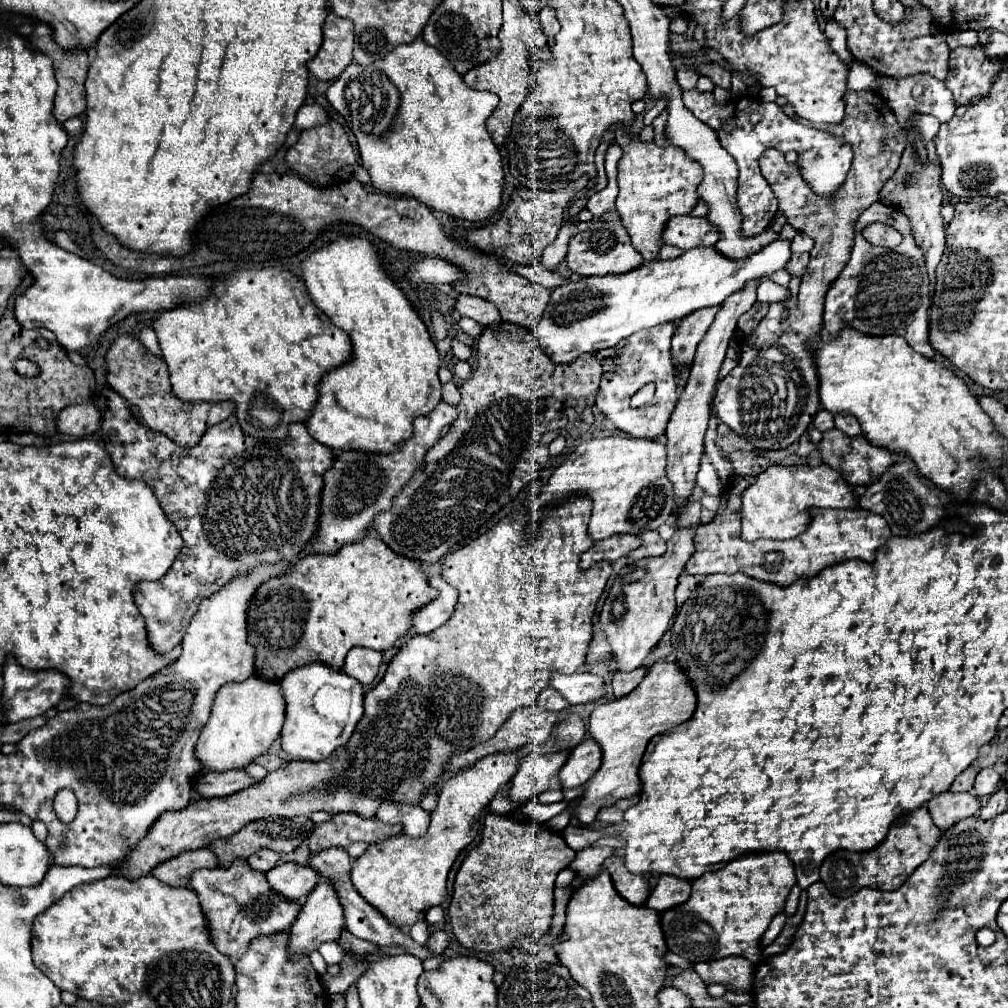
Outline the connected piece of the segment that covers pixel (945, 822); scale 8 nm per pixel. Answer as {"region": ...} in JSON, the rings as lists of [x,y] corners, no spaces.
{"region":[[[943,792],[937,798],[927,802],[927,808],[931,812],[933,822],[941,828],[941,830],[949,830],[949,826],[957,824],[959,820],[971,818],[971,816],[979,816],[979,800],[969,794],[969,792]]]}

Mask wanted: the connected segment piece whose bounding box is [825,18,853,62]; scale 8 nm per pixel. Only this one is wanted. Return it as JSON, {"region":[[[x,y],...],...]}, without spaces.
{"region":[[[831,18],[831,20],[827,22],[827,26],[825,26],[825,34],[827,34],[827,38],[831,40],[831,46],[833,46],[833,50],[839,54],[839,58],[845,60],[845,62],[851,62],[853,58],[851,58],[847,46],[845,46],[845,40],[847,40],[845,28]]]}

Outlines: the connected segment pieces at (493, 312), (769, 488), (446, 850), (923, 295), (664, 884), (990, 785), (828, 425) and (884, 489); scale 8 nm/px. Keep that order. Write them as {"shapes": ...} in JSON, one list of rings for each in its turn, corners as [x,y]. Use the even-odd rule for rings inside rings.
{"shapes":[[[[463,294],[457,296],[455,310],[461,316],[473,318],[481,326],[491,326],[491,324],[501,322],[501,316],[499,316],[499,310],[495,308],[495,304],[491,304],[489,300],[477,298],[477,296],[463,296]]],[[[771,466],[743,492],[743,540],[789,540],[805,532],[811,508],[857,508],[857,500],[839,470],[819,466]]],[[[501,752],[501,754],[491,754],[491,756],[481,758],[471,768],[449,778],[439,792],[437,808],[431,812],[431,824],[429,824],[429,830],[425,832],[425,836],[421,836],[417,840],[413,840],[405,834],[393,836],[385,842],[371,844],[369,850],[353,862],[351,882],[353,882],[355,890],[365,900],[369,900],[369,904],[373,904],[393,926],[399,926],[399,928],[413,926],[431,906],[443,904],[443,900],[447,898],[447,874],[449,874],[455,858],[459,856],[459,852],[465,846],[469,846],[475,840],[475,836],[479,832],[479,816],[481,816],[483,808],[493,800],[497,790],[511,780],[511,776],[515,772],[517,772],[517,754]]],[[[875,202],[861,214],[861,218],[855,224],[855,232],[857,232],[857,238],[855,238],[855,246],[853,246],[853,252],[851,252],[851,260],[843,268],[839,278],[831,284],[831,288],[829,288],[827,296],[825,296],[825,316],[823,316],[825,318],[825,322],[823,322],[825,330],[829,332],[831,338],[835,338],[843,330],[843,326],[849,326],[849,328],[853,328],[853,330],[857,330],[861,334],[869,334],[869,336],[889,336],[889,334],[903,336],[915,352],[919,352],[925,358],[933,358],[935,350],[933,350],[933,346],[927,340],[929,276],[927,276],[927,270],[925,270],[925,258],[921,254],[921,248],[917,246],[917,242],[913,238],[913,232],[909,230],[909,220],[905,218],[905,214],[901,214],[893,206],[885,206],[881,202]],[[875,222],[883,222],[883,224],[889,224],[895,230],[899,230],[901,236],[903,236],[903,242],[897,248],[871,246],[861,236],[861,230],[865,226],[869,226],[869,224],[875,224]]],[[[661,876],[655,890],[647,898],[645,906],[653,908],[655,912],[665,912],[685,902],[689,894],[691,894],[691,882],[683,882],[681,878],[675,876]]],[[[983,768],[977,774],[975,786],[973,786],[973,794],[981,796],[981,798],[983,796],[991,796],[999,788],[999,782],[1001,782],[1001,776],[993,768]]],[[[819,410],[815,420],[813,420],[813,426],[819,430],[819,432],[825,432],[825,430],[831,430],[833,428],[833,414],[829,414],[827,410]]],[[[899,456],[899,460],[881,476],[879,482],[867,486],[865,496],[861,498],[861,508],[883,516],[891,528],[893,536],[917,536],[939,524],[945,514],[945,506],[951,496],[939,490],[933,482],[923,478],[911,458]]]]}

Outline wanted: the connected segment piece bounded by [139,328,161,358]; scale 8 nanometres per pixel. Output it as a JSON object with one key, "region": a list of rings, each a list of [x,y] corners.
{"region":[[[143,328],[143,330],[141,330],[141,334],[139,334],[139,338],[141,338],[143,346],[145,346],[151,354],[155,354],[155,356],[159,356],[159,358],[161,358],[159,340],[157,340],[157,336],[155,336],[155,332],[153,332],[151,328]]]}

